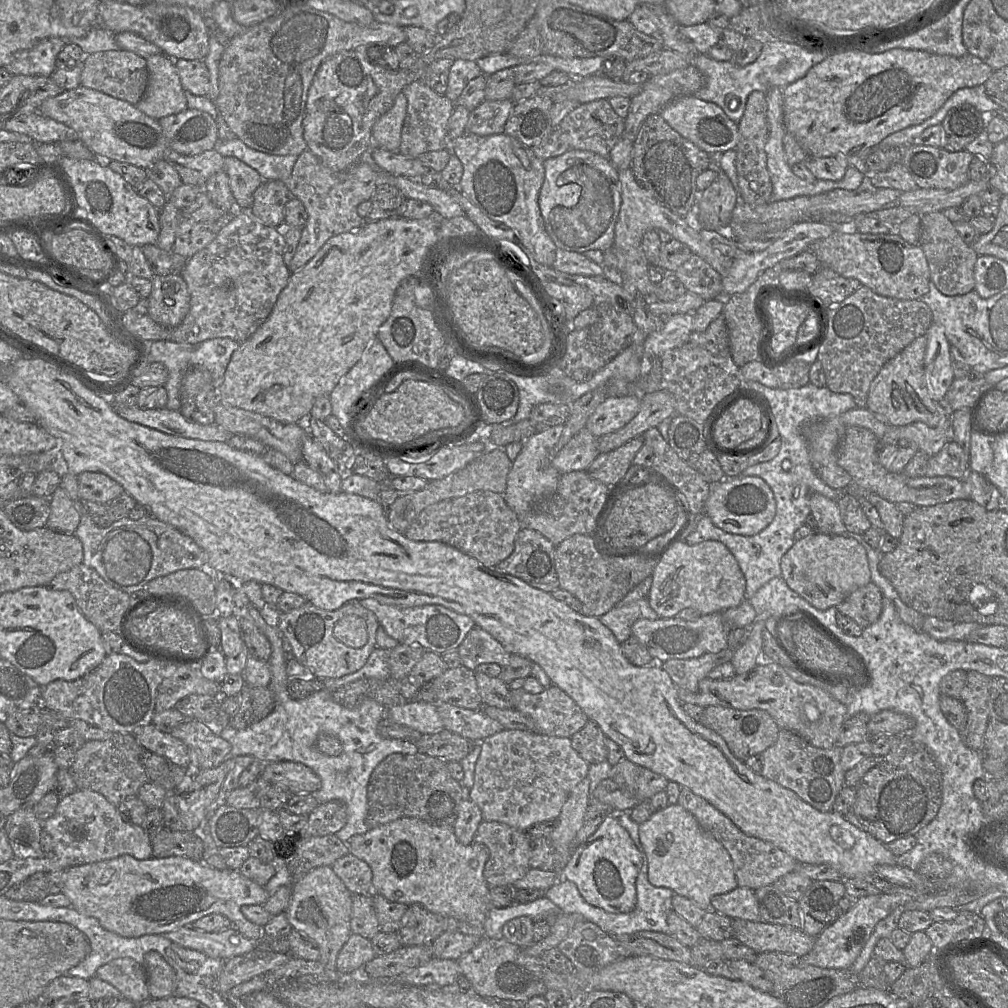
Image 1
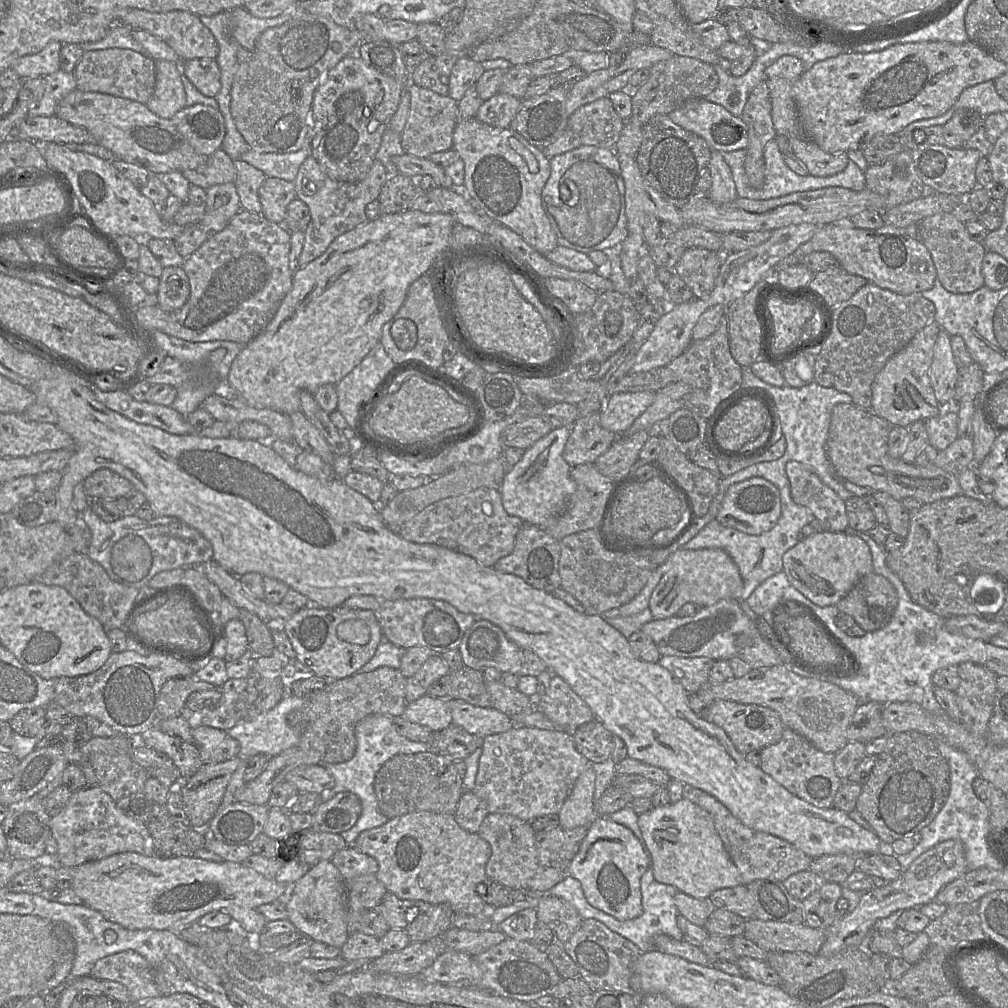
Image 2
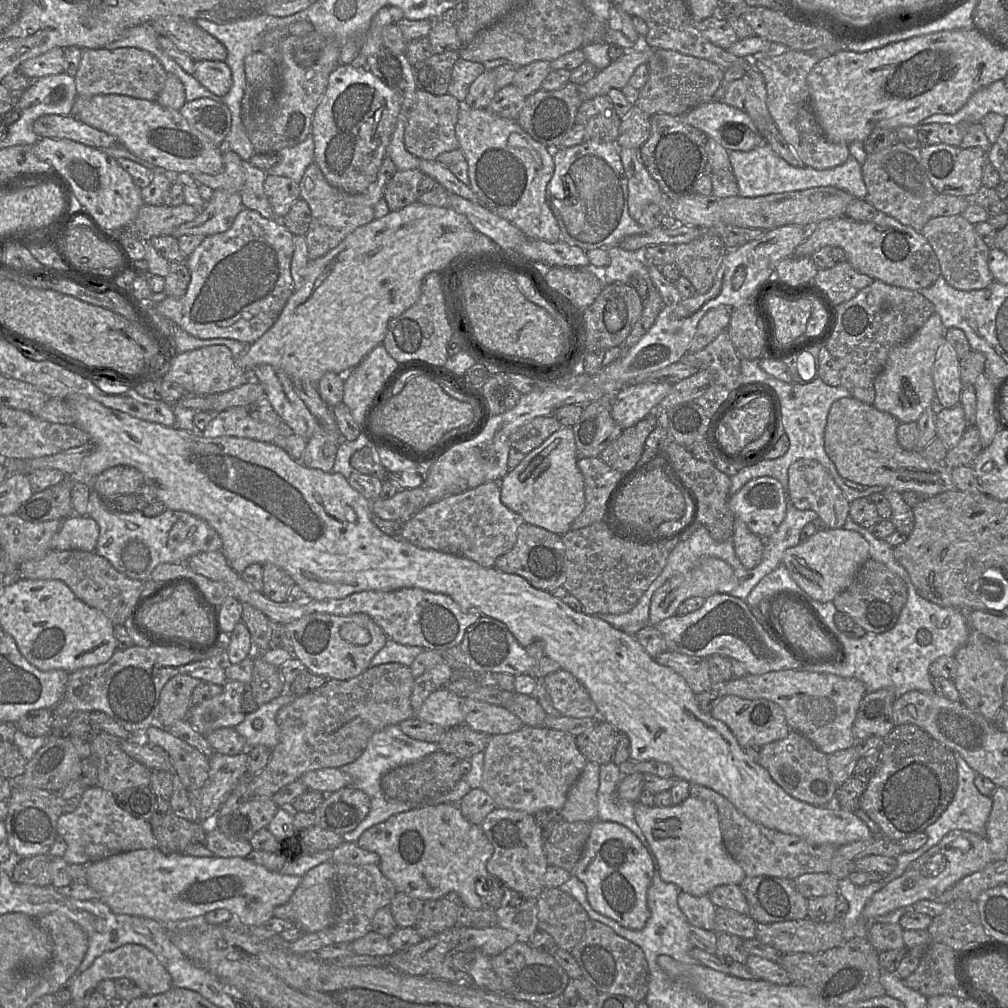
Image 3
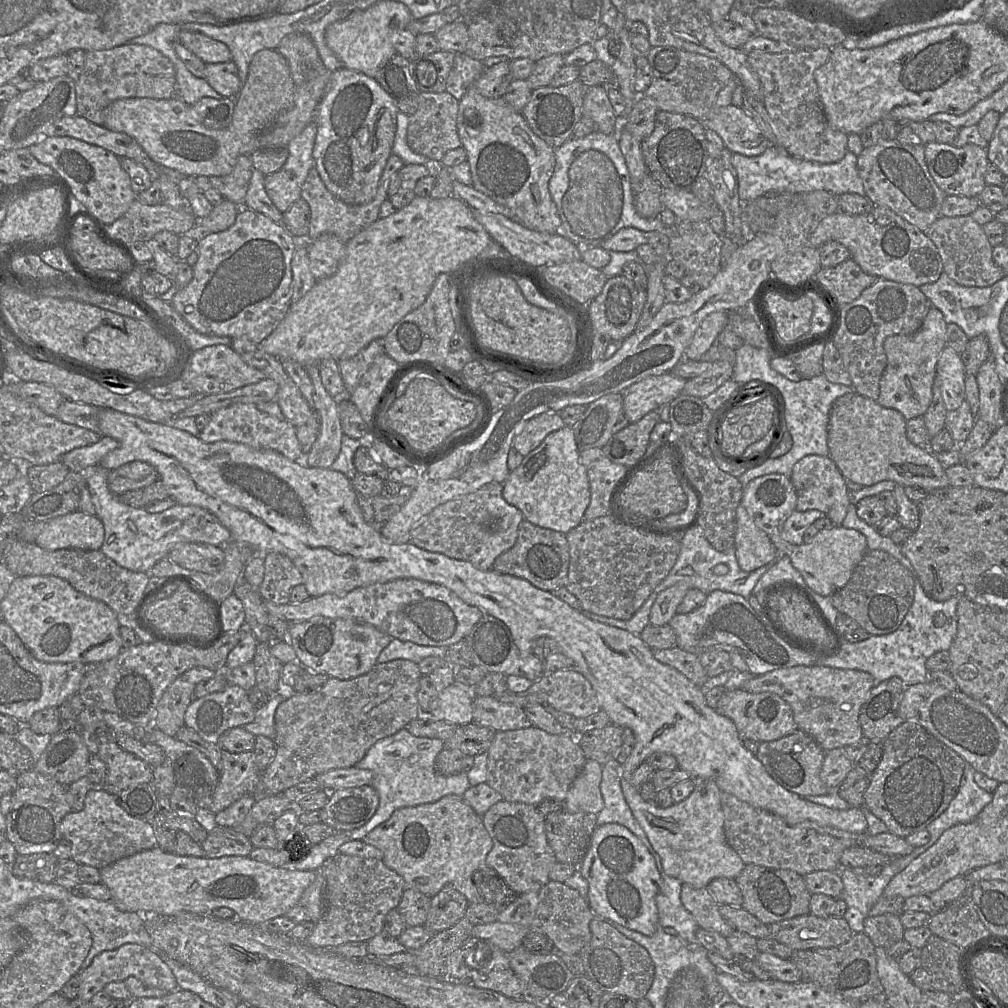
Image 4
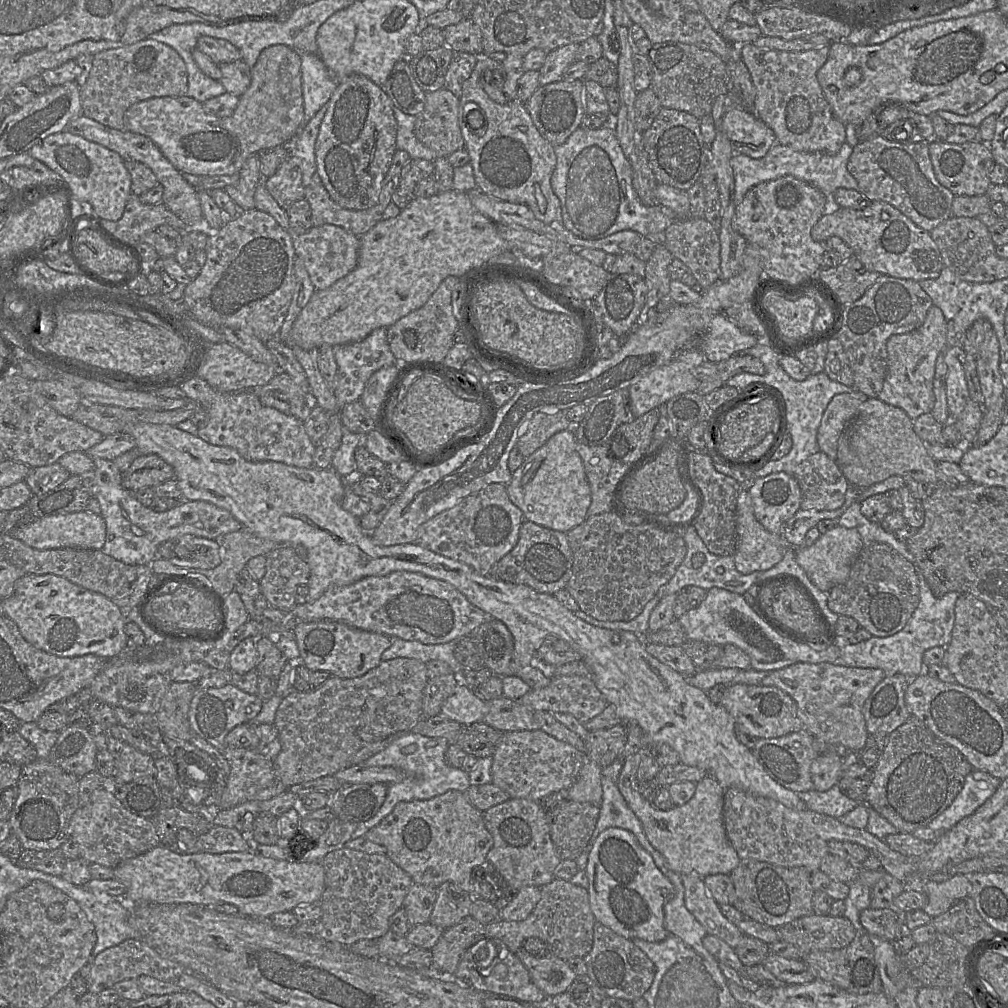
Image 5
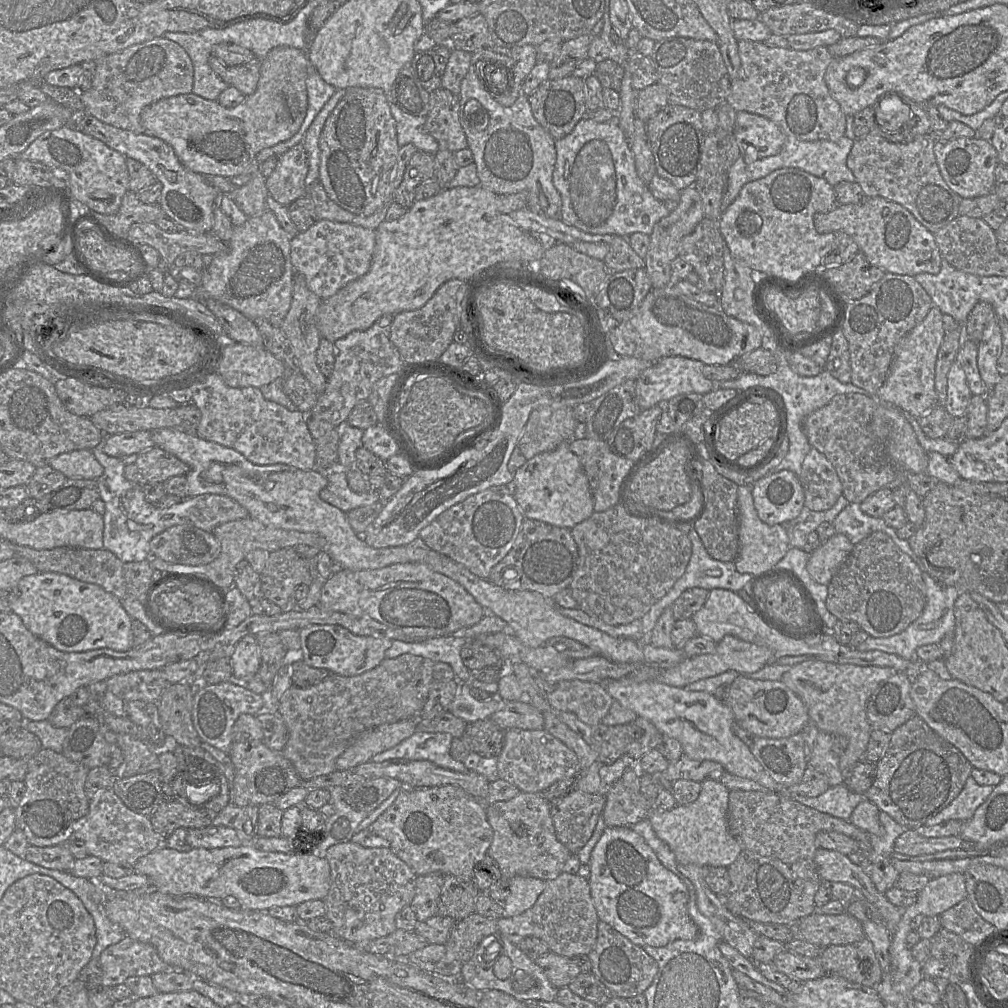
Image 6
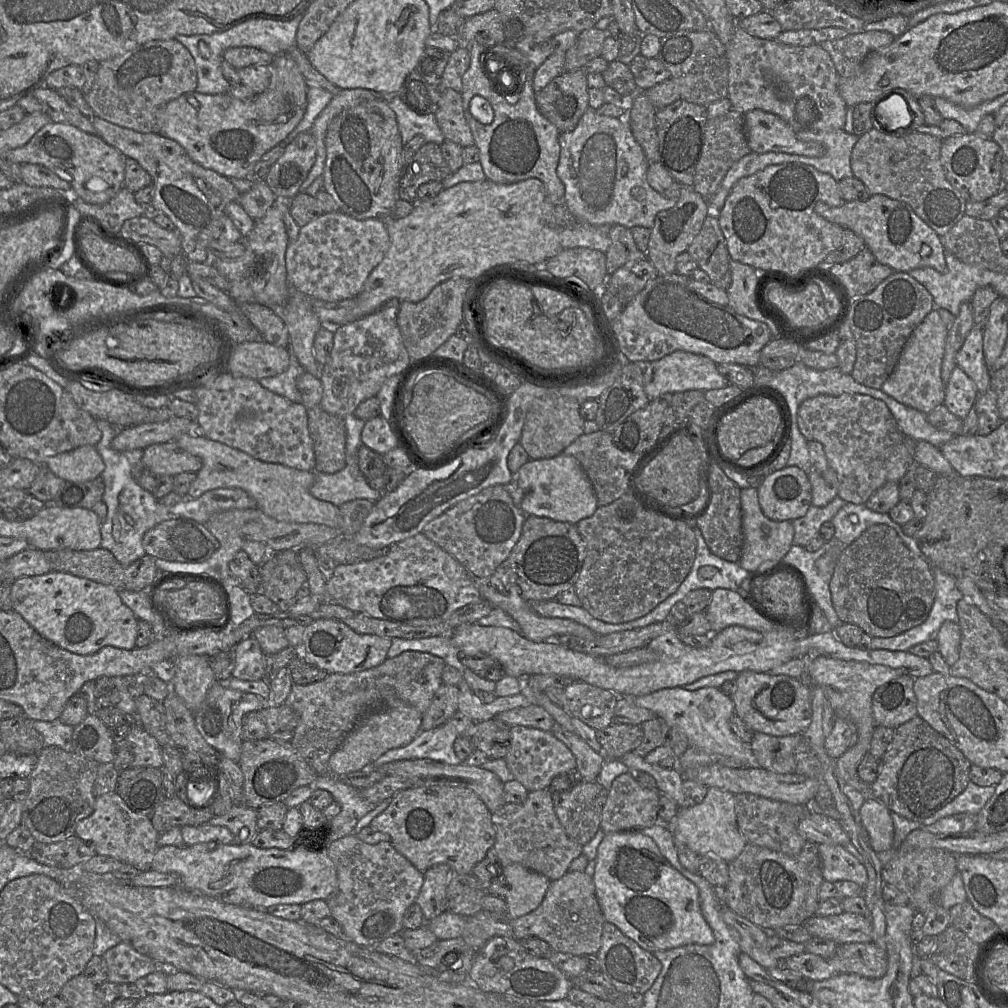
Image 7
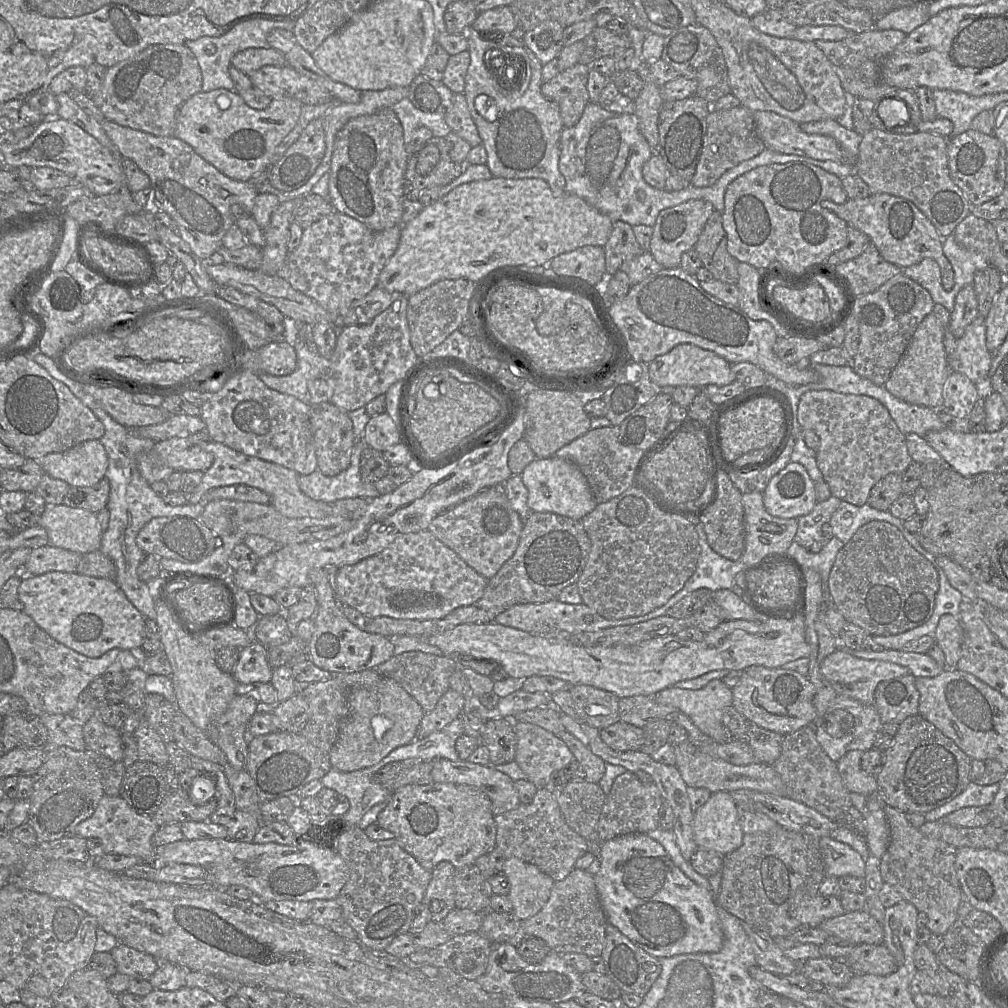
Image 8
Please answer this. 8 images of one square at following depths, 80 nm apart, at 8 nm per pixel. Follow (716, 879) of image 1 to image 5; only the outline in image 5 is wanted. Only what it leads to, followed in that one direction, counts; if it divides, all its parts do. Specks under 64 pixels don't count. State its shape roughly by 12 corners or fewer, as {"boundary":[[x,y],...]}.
{"boundary":[[638,767],[617,785],[649,842],[679,875],[730,875],[726,789],[706,776],[664,811],[640,793]]}

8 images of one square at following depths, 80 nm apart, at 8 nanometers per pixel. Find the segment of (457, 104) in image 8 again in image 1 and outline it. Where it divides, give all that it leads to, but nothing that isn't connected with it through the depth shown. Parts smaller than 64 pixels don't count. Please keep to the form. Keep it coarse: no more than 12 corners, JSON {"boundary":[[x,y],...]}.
{"boundary":[[420,80],[407,85],[399,151],[447,148],[454,102]]}

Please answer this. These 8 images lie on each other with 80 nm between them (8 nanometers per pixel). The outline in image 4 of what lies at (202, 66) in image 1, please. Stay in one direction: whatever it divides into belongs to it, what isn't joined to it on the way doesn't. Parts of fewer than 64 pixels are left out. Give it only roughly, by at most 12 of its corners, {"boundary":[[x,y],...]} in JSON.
{"boundary":[[232,61],[207,63],[205,80],[223,97],[242,88]]}

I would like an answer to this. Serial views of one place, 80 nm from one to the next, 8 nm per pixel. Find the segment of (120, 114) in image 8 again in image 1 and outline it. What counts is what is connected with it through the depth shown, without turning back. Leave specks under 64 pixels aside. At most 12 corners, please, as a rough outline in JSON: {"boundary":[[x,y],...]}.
{"boundary":[[128,50],[84,55],[80,85],[136,105],[146,59]]}

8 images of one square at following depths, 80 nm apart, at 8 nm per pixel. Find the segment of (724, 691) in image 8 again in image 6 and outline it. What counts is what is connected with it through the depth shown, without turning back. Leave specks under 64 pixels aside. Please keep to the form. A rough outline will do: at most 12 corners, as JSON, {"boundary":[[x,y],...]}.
{"boundary":[[655,680],[604,685],[686,757],[790,797],[712,693]]}

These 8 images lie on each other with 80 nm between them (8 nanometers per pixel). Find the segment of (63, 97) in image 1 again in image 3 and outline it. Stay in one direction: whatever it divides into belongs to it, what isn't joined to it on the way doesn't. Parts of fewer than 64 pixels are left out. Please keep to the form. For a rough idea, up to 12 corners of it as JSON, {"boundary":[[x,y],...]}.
{"boundary":[[76,95],[70,115],[168,172],[215,175],[220,148],[179,111]]}

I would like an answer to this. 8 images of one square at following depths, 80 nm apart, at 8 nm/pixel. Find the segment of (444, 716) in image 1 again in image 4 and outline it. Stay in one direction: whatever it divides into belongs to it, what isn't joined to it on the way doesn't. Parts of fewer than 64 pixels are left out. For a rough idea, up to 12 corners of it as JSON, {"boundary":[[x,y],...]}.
{"boundary":[[475,696],[473,720],[496,732],[529,728],[524,709]]}

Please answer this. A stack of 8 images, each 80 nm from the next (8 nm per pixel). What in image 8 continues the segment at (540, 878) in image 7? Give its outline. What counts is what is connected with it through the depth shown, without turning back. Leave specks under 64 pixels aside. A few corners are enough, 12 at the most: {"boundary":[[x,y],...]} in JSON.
{"boundary":[[515,857],[504,861],[512,913],[529,919],[555,883]]}

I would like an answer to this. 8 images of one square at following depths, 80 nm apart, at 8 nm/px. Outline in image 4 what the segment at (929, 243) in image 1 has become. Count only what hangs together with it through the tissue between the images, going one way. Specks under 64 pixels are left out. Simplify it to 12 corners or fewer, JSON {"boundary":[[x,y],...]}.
{"boundary":[[970,215],[942,216],[924,232],[944,272],[966,287],[1006,274]]}

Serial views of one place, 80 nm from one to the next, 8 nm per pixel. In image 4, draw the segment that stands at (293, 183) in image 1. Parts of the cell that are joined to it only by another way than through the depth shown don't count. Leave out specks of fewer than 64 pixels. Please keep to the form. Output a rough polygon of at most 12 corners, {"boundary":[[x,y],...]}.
{"boundary":[[391,154],[372,201],[346,204],[312,168],[301,198],[311,210],[304,242],[325,233],[344,243],[379,219],[404,166]]}

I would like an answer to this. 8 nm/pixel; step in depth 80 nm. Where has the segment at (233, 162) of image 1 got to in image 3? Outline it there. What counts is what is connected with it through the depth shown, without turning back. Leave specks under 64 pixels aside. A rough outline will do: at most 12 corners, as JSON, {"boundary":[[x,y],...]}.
{"boundary":[[244,160],[244,208],[277,220],[264,192],[266,172]]}

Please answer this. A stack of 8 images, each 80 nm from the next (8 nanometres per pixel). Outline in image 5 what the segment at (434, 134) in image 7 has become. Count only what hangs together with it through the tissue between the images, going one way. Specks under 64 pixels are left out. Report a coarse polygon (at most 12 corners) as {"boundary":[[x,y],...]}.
{"boundary":[[393,105],[396,147],[412,159],[434,161],[436,154],[414,134],[416,116]]}

